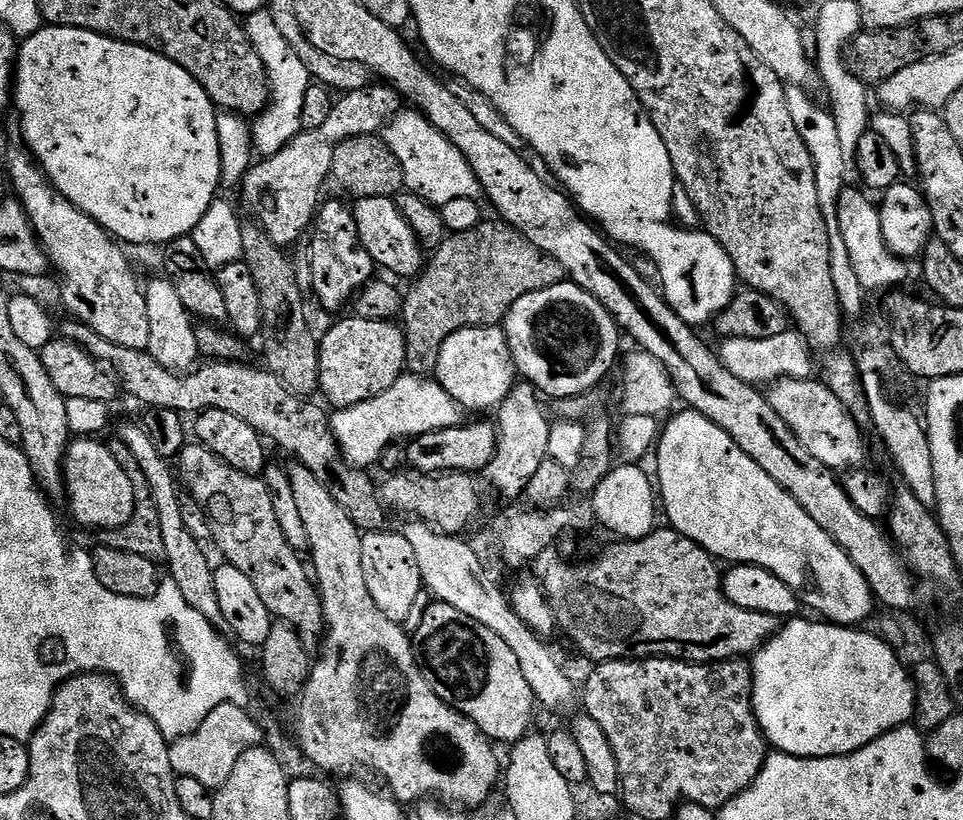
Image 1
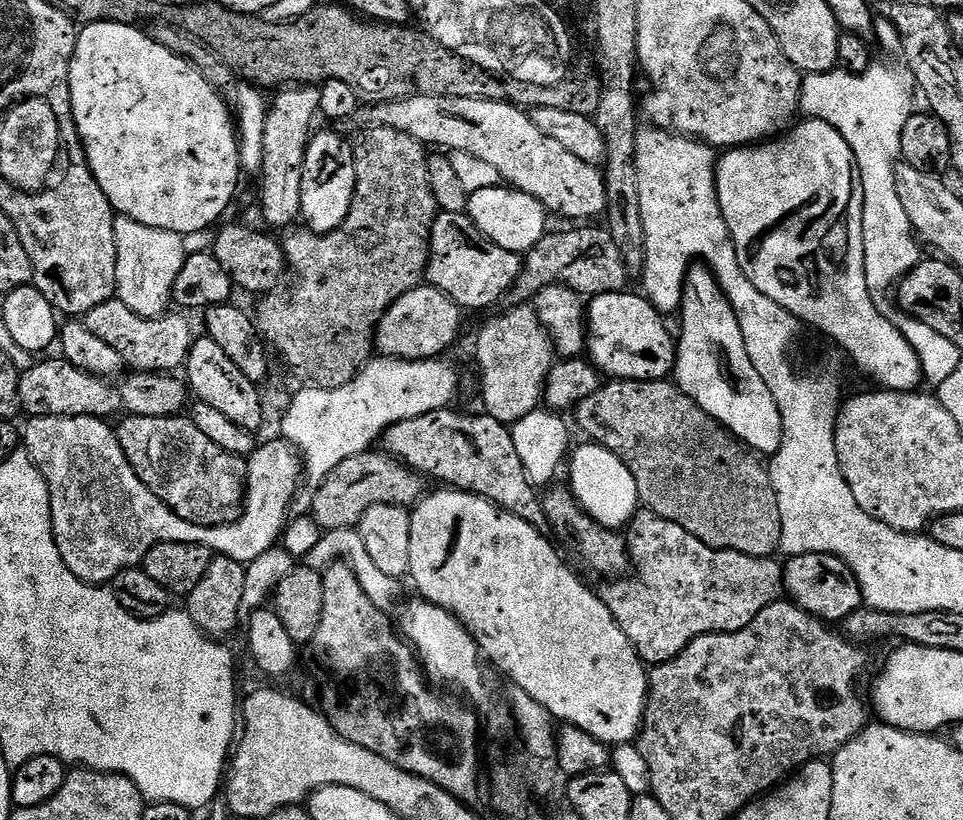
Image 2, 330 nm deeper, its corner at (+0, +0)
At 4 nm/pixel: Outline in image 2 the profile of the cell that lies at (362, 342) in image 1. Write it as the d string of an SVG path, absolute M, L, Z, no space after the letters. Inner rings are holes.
M421 286L402 294L376 324L374 348L381 357L393 360L435 360L460 336L462 310L442 290Z

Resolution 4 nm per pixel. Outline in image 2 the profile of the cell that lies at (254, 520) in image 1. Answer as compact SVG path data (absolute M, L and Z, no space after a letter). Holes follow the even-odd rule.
M125 415L123 419L115 433L126 462L134 466L134 474L178 518L186 518L186 522L203 528L217 528L239 517L246 495L246 464L241 457L222 450L222 446L214 446L183 415Z

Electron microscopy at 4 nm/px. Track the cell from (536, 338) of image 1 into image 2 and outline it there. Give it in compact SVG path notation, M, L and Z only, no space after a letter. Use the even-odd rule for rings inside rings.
M632 290L607 292L591 297L588 309L587 359L591 360L605 377L612 380L666 380L676 371L677 341L674 332L668 329L669 322L644 294L635 296Z

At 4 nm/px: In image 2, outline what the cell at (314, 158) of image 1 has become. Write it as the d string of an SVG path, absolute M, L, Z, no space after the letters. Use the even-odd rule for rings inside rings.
M411 96L405 100L389 100L387 102L376 102L371 105L369 112L361 111L358 119L361 125L371 126L374 128L389 128L390 130L398 130L402 134L410 134L410 138L414 138L419 144L431 146L437 144L437 149L447 150L449 153L465 152L466 154L474 154L474 158L482 158L482 162L490 162L490 166L494 166L494 170L500 172L500 179L505 185L518 189L519 192L530 194L536 201L544 205L545 209L553 217L565 216L566 219L572 220L568 222L592 222L595 216L603 217L608 207L608 199L606 198L606 186L604 185L604 173L600 168L590 166L586 162L582 162L582 158L574 158L574 154L570 154L570 150L566 150L566 146L562 146L558 142L554 142L554 138L546 138L546 134L542 134L542 130L538 130L538 126L534 126L531 115L525 109L516 107L511 102L503 100L479 100L478 98L454 98L453 96Z

